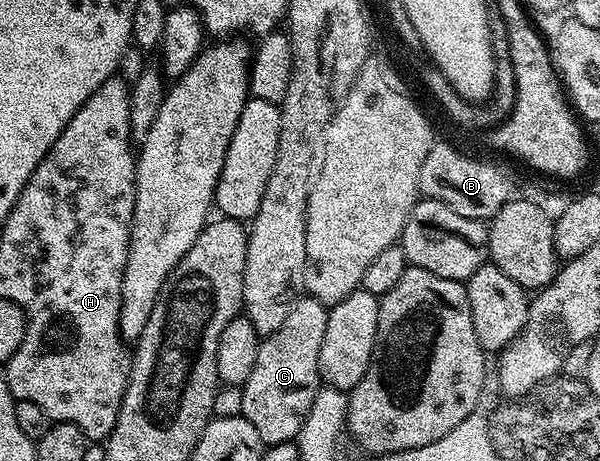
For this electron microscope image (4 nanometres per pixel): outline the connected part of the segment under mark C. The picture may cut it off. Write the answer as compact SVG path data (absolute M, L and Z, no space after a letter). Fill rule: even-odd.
M301 297L290 309L290 317L282 321L282 329L261 338L258 361L254 361L254 370L242 388L240 414L246 421L250 421L250 425L254 425L254 429L258 429L258 437L266 445L293 442L310 413L314 397L322 386L320 354L322 353L322 337L326 337L328 312L329 308L318 300Z

